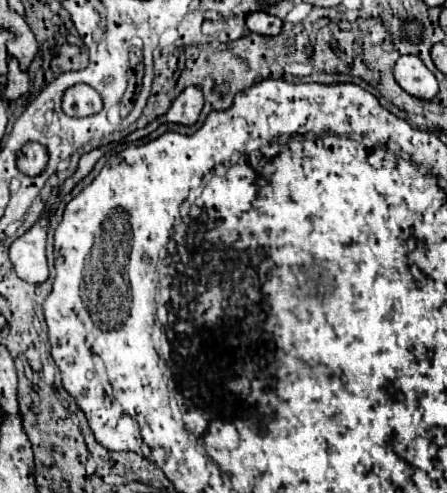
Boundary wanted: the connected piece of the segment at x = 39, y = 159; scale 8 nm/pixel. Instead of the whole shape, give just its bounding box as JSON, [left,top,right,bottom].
[17,143,47,177]

